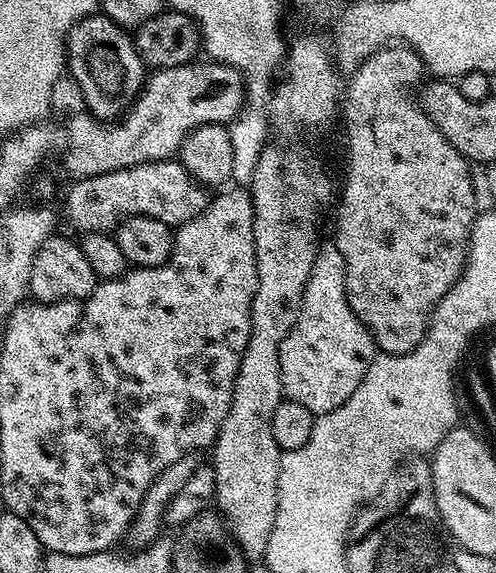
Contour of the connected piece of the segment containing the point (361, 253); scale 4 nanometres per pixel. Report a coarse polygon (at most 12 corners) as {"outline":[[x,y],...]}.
{"outline":[[383,47],[346,80],[333,241],[385,355],[467,263],[472,164]]}

